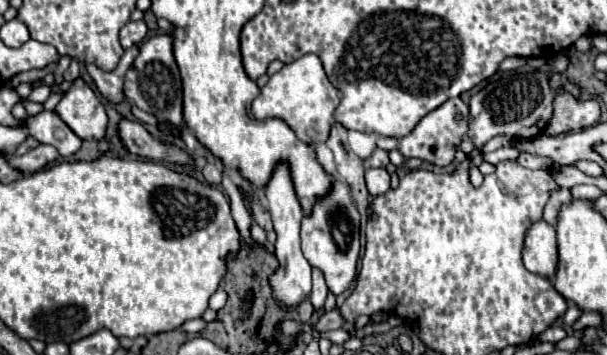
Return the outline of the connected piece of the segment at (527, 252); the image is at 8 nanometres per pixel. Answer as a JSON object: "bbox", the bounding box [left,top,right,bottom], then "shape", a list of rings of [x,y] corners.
{"bbox":[524,219,558,279],"shape":[[[544,219],[532,223],[526,231],[524,239],[524,267],[536,275],[552,279],[558,265],[558,247],[556,247],[556,231]]]}

